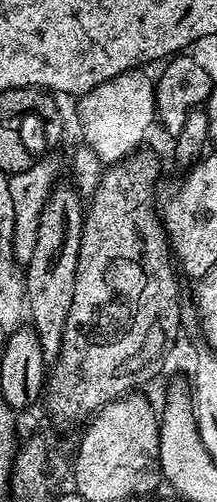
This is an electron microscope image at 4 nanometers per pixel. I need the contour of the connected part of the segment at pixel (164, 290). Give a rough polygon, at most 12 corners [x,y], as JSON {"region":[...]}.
{"region":[[160,161],[107,166],[46,377],[76,425],[182,331]]}

